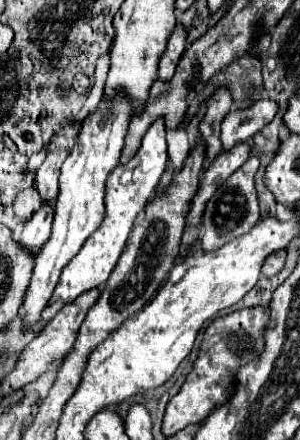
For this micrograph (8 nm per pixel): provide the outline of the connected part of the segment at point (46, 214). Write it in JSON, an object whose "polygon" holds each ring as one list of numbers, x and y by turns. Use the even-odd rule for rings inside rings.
{"polygon":[[42,204,40,210,36,210,34,216,24,224,18,244,26,246,26,250,32,256,36,256,42,250,44,242,48,242,48,234,52,230,52,218,54,218,54,206]]}

